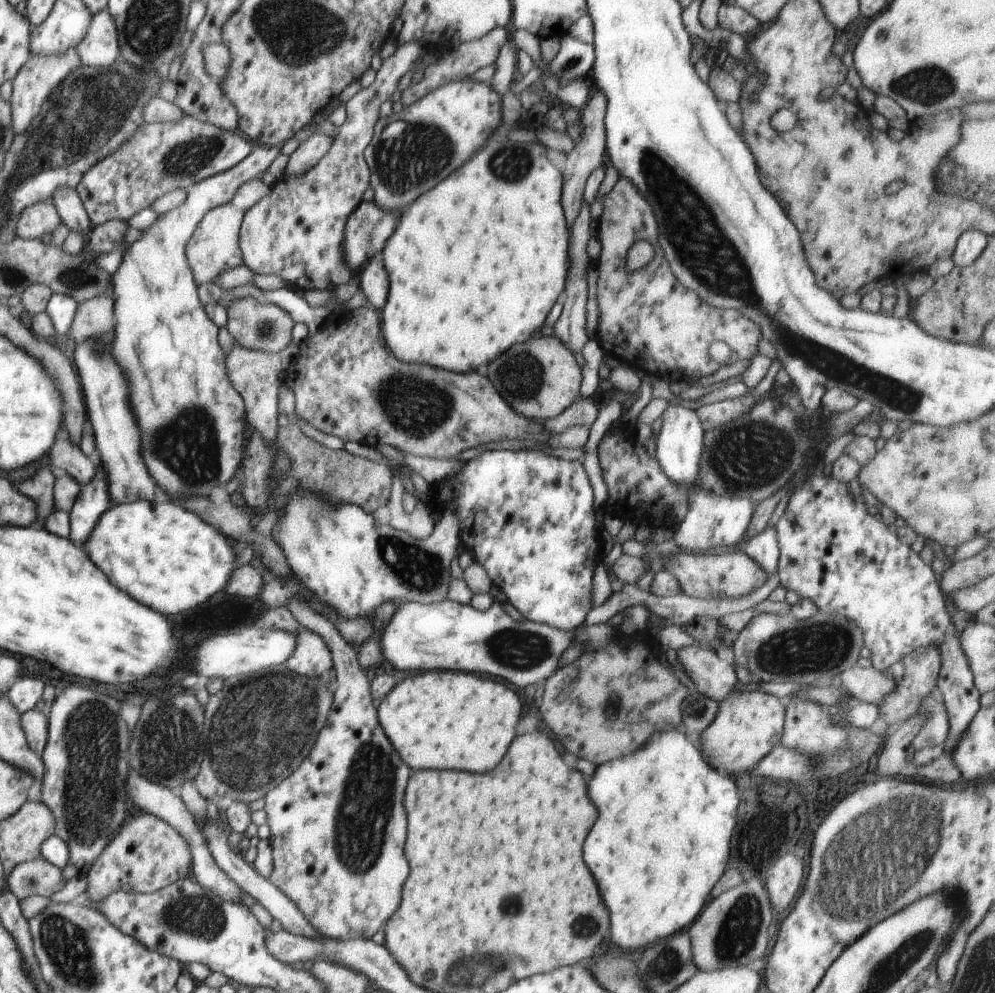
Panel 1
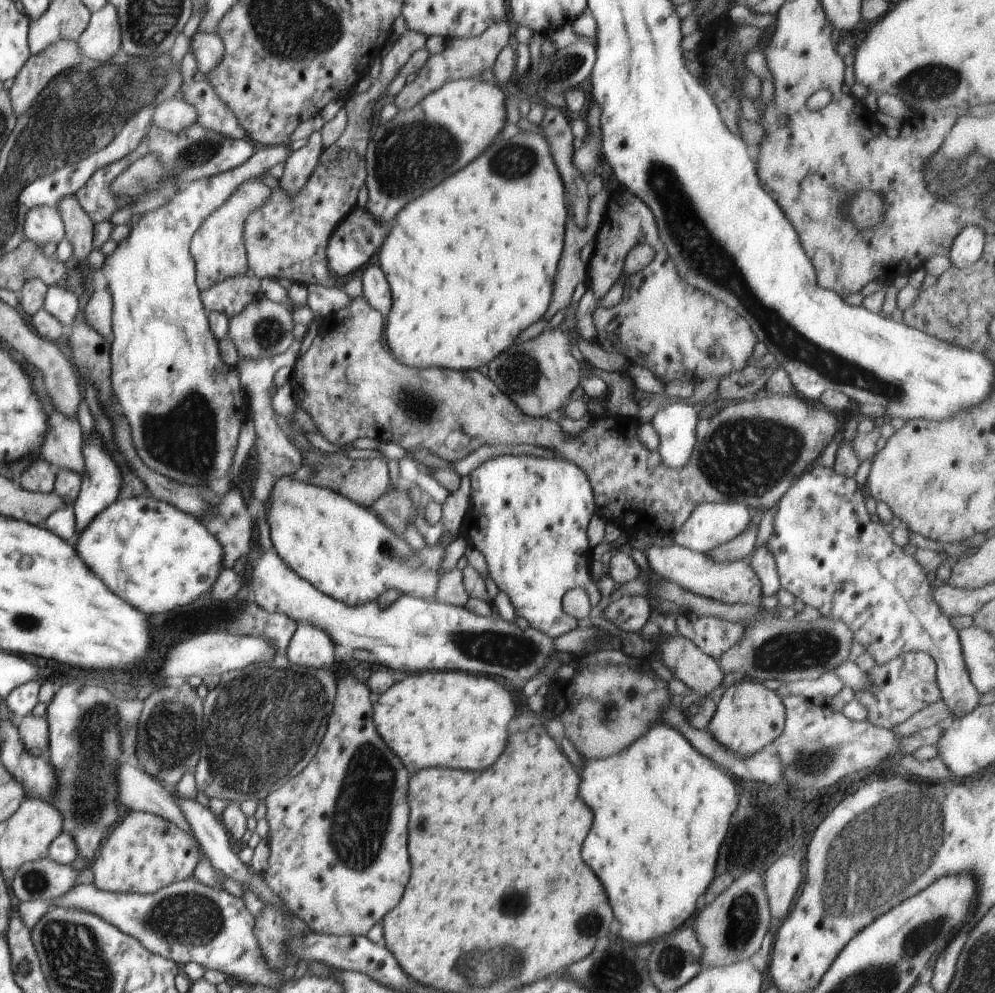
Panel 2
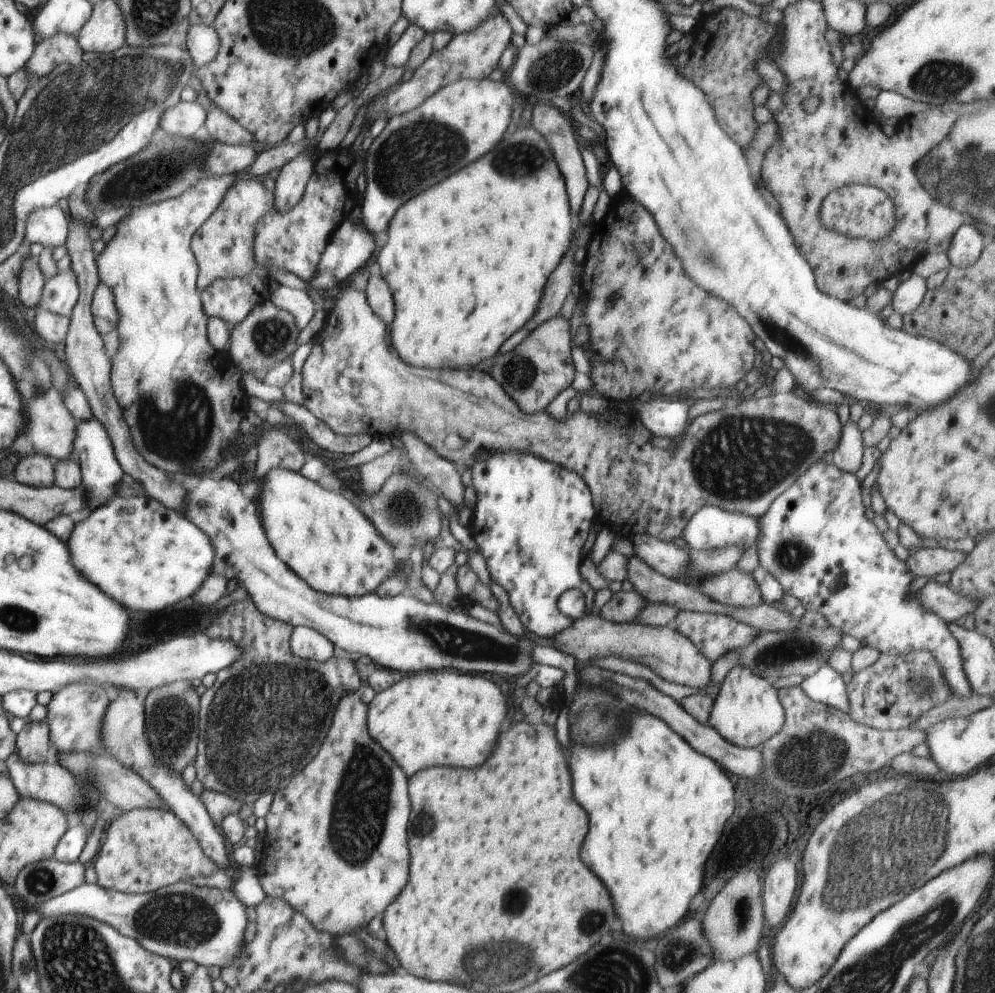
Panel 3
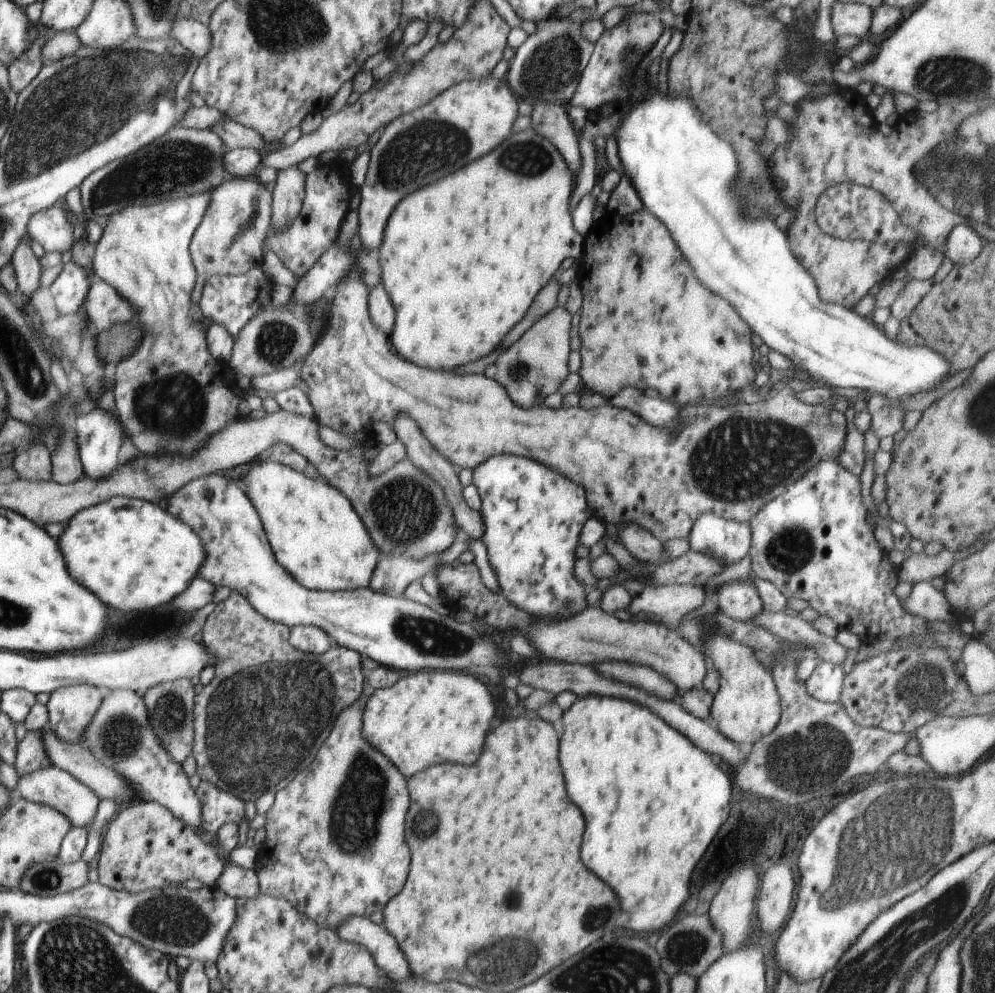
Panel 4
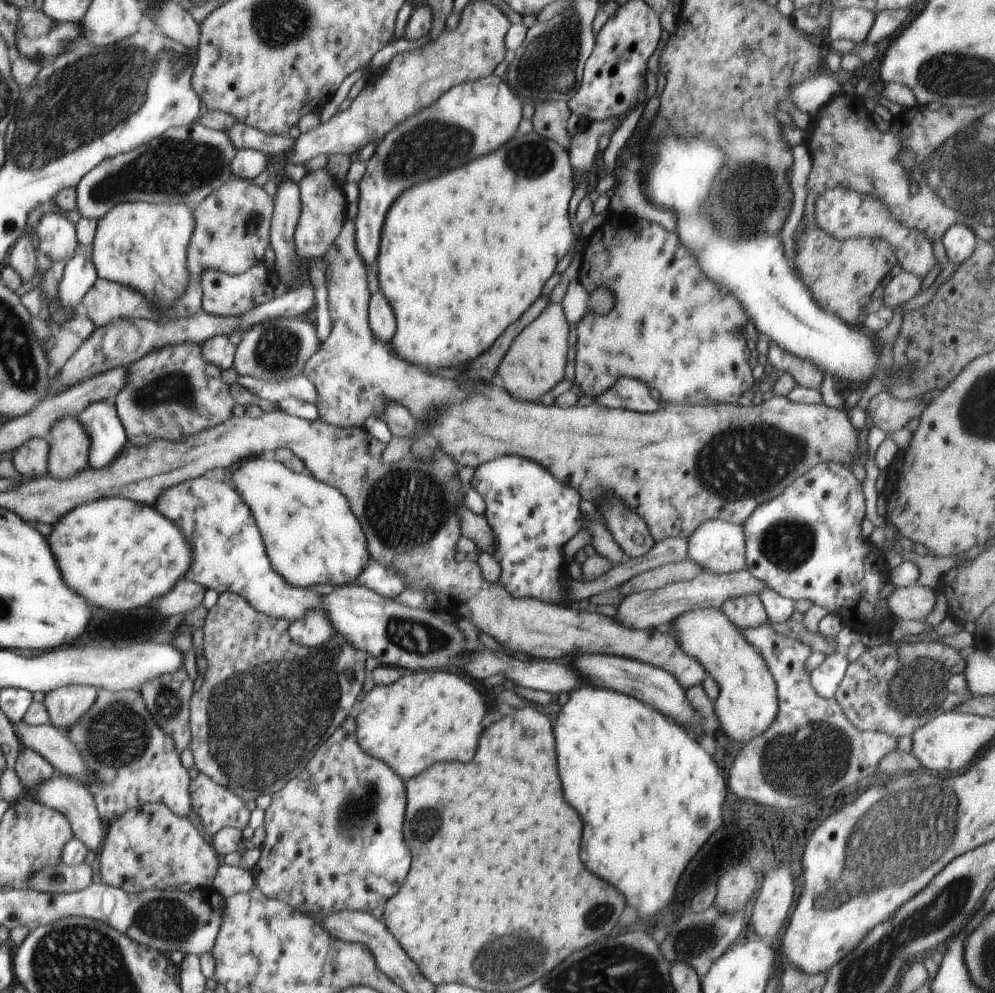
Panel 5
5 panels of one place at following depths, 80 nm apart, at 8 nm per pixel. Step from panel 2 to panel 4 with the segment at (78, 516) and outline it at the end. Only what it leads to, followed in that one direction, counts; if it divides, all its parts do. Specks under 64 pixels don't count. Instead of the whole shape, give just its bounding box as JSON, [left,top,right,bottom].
[74,407,126,480]

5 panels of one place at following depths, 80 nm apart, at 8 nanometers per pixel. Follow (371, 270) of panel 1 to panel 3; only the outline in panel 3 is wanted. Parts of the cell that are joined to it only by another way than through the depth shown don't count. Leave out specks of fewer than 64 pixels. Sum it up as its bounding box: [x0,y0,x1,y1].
[365,275,395,328]

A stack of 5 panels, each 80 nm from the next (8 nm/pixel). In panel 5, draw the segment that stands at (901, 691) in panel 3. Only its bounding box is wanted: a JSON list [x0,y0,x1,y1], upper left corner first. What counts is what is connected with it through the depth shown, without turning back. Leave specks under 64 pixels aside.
[834,634,970,739]

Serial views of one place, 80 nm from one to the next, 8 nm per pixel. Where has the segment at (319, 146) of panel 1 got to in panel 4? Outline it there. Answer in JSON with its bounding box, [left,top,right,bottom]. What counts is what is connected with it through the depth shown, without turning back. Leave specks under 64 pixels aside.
[271,166,305,231]

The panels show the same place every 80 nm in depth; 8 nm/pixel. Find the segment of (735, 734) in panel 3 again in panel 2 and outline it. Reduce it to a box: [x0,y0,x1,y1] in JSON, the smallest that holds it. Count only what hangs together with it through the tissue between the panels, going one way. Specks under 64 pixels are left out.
[708,677,785,757]

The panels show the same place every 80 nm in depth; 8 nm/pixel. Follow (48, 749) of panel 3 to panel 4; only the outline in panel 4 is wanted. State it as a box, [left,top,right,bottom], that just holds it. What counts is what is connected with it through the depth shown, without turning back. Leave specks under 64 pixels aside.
[13,730,52,775]

